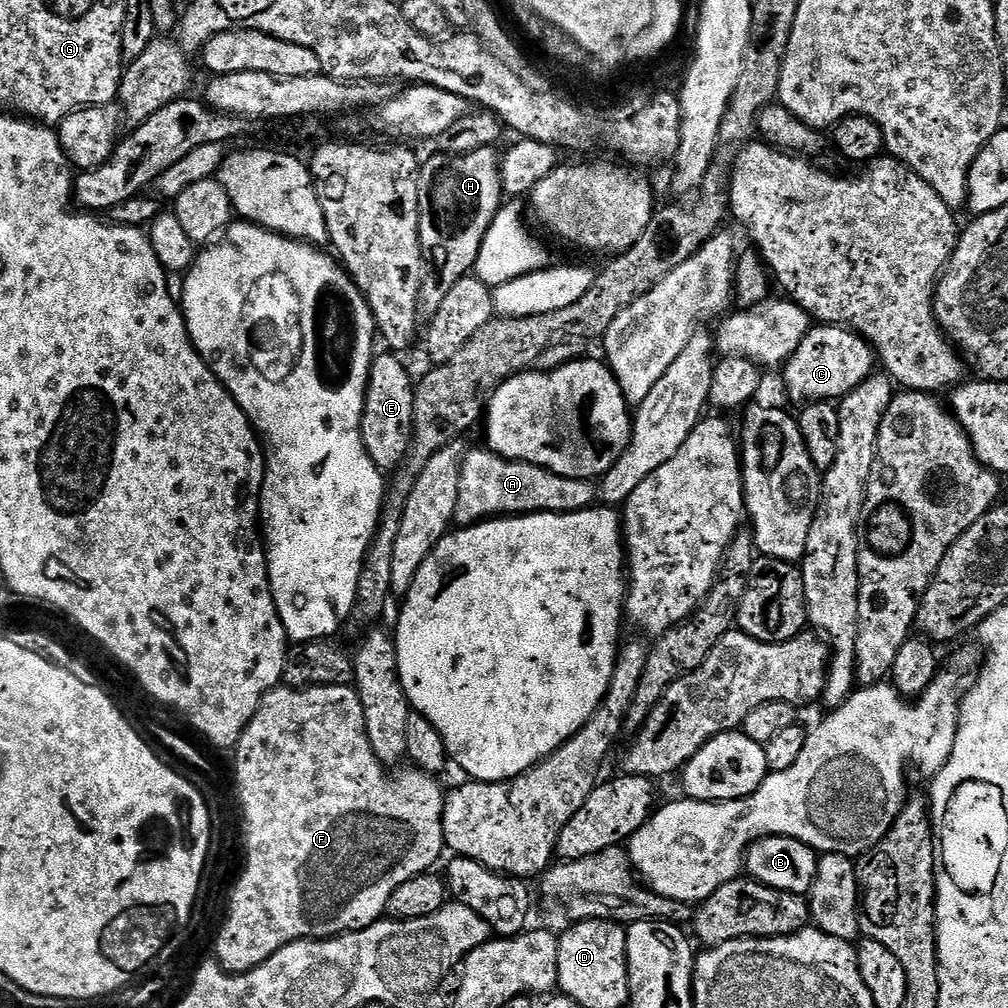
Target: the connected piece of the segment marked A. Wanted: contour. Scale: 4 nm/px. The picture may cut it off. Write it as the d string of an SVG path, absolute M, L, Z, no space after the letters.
M487 446L469 447L464 453L464 461L460 463L458 506L454 520L457 525L467 526L501 516L527 516L529 512L580 512L583 508L593 507L597 500L597 485L592 480L569 480L568 477L537 464L508 460Z

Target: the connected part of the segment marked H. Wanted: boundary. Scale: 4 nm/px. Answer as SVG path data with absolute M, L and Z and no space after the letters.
M496 148L461 156L435 155L425 159L420 170L420 246L431 267L436 267L422 289L422 308L428 314L442 306L442 298L450 294L454 282L475 269L486 230L490 230L502 206L500 196L505 195L500 181L502 156Z

